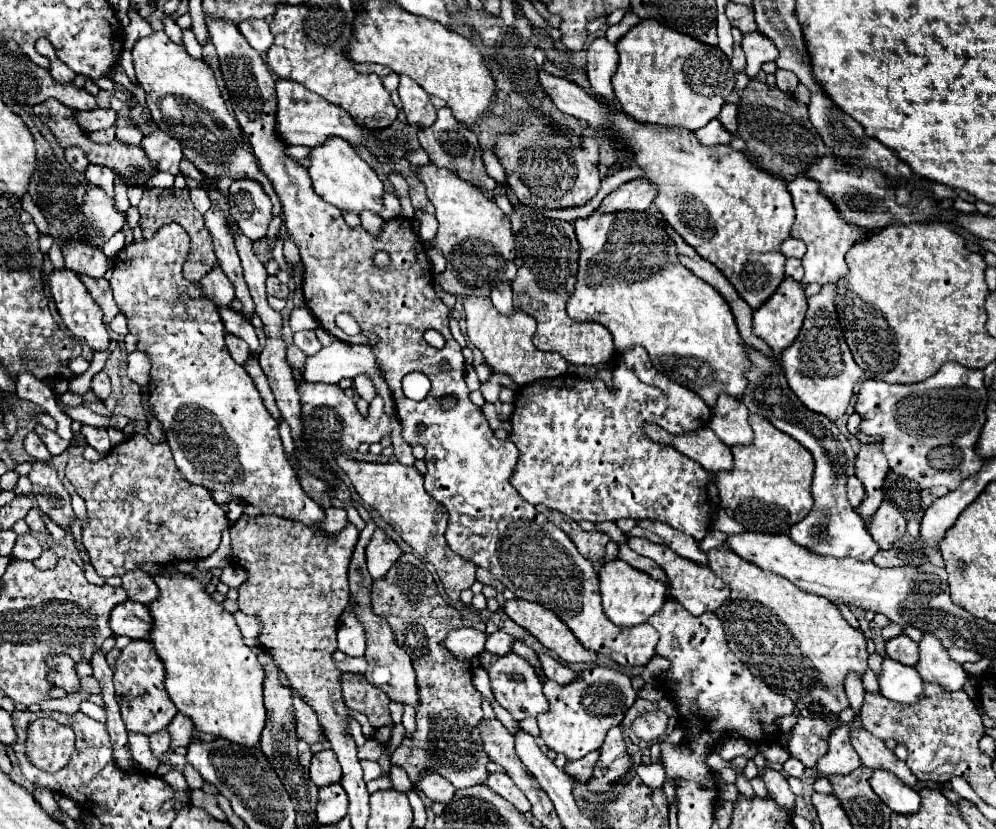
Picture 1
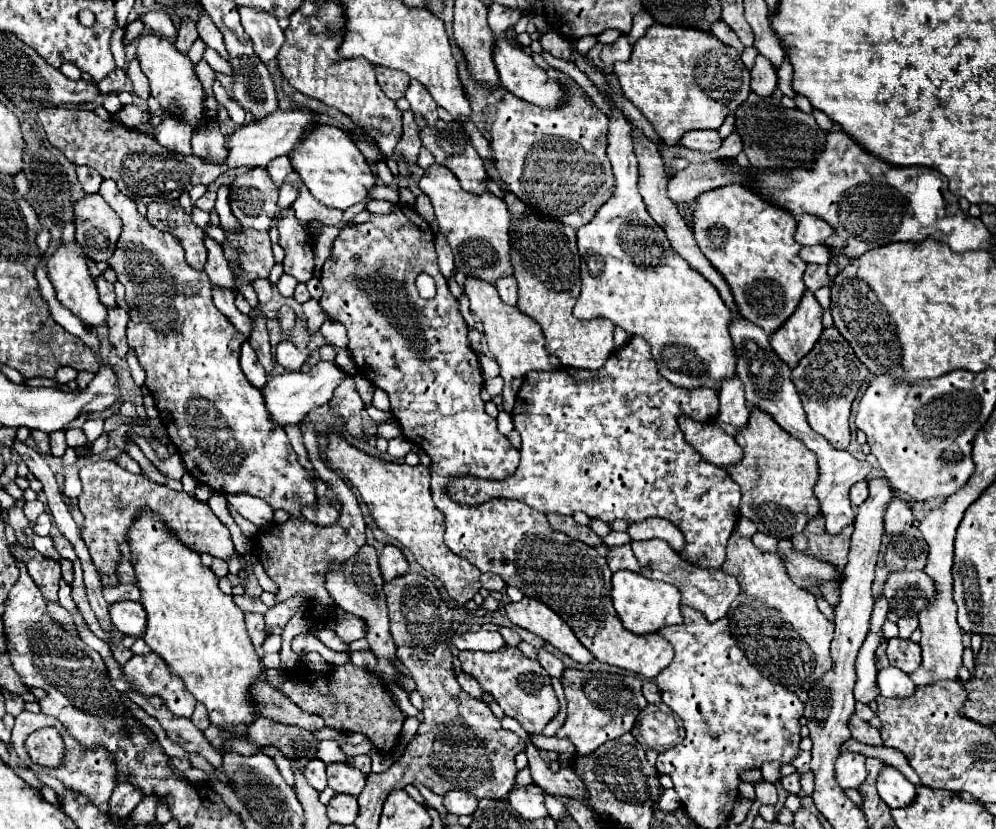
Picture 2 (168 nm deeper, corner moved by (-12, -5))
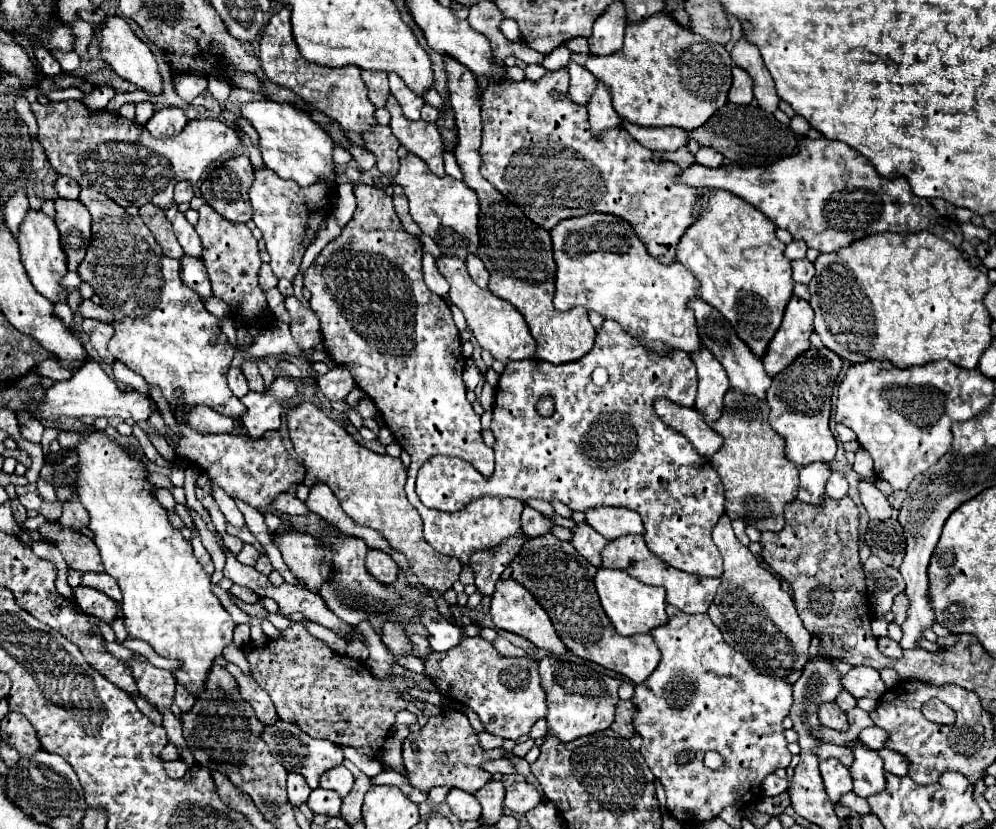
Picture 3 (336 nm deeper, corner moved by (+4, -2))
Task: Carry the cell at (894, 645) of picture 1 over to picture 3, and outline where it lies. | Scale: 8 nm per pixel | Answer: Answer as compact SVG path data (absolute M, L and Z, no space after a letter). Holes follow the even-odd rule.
M878 638L878 648L884 656L890 656L890 658L900 658L902 656L902 648L898 642L890 640L890 638Z

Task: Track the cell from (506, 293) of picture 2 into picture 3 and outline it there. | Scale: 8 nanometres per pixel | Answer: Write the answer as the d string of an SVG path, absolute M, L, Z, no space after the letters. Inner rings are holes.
M468 254L468 258L466 258L466 268L468 268L470 278L472 278L480 288L486 288L486 286L488 286L488 270L484 268L482 260L480 260L476 254Z

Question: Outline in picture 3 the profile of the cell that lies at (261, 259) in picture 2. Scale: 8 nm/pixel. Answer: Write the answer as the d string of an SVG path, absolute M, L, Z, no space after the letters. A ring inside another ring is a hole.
M202 204L198 214L200 218L194 228L202 240L202 260L210 276L212 294L230 306L230 318L240 322L242 326L270 328L272 320L268 316L266 294L260 290L258 284L262 260L258 254L258 242L252 236L250 228L246 224L234 224L226 218L220 218L220 214L216 214L216 210L212 210L208 204Z

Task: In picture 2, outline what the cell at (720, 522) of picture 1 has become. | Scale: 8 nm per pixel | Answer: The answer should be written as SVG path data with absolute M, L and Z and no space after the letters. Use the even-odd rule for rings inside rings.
M754 533L752 535L752 543L762 549L762 551L776 551L776 539L770 537L770 535L764 535L764 533Z

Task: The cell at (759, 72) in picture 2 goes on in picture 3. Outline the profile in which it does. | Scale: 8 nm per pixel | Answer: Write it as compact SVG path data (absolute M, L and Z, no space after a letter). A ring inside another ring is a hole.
M734 66L732 76L734 76L734 82L732 82L732 88L728 92L728 102L738 104L738 106L750 104L752 98L754 98L754 94L752 94L752 80L738 66Z

